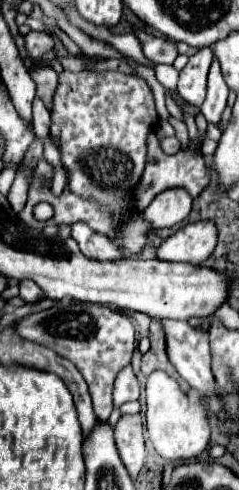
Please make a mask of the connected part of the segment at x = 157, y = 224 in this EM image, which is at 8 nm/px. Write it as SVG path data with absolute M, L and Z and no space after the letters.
M172 189L166 193L162 191L144 211L144 219L152 225L154 231L158 231L174 227L176 223L184 221L190 209L192 209L192 197L186 191L180 189Z

